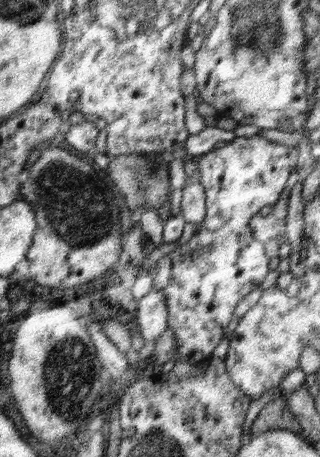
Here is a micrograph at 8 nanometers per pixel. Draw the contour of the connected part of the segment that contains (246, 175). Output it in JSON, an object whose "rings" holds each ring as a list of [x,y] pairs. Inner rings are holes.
{"rings":[[[258,135],[252,138],[236,137],[223,148],[203,154],[201,159],[192,156],[192,162],[199,168],[207,214],[200,224],[200,229],[185,245],[180,245],[158,260],[152,286],[165,296],[167,326],[175,334],[175,356],[179,357],[179,361],[195,365],[211,359],[213,351],[223,340],[223,330],[233,320],[235,306],[251,290],[259,287],[263,278],[269,274],[270,258],[265,255],[264,243],[259,242],[252,234],[250,221],[261,208],[267,205],[273,207],[276,204],[293,168],[296,168],[298,156],[297,148],[268,142]]]}

